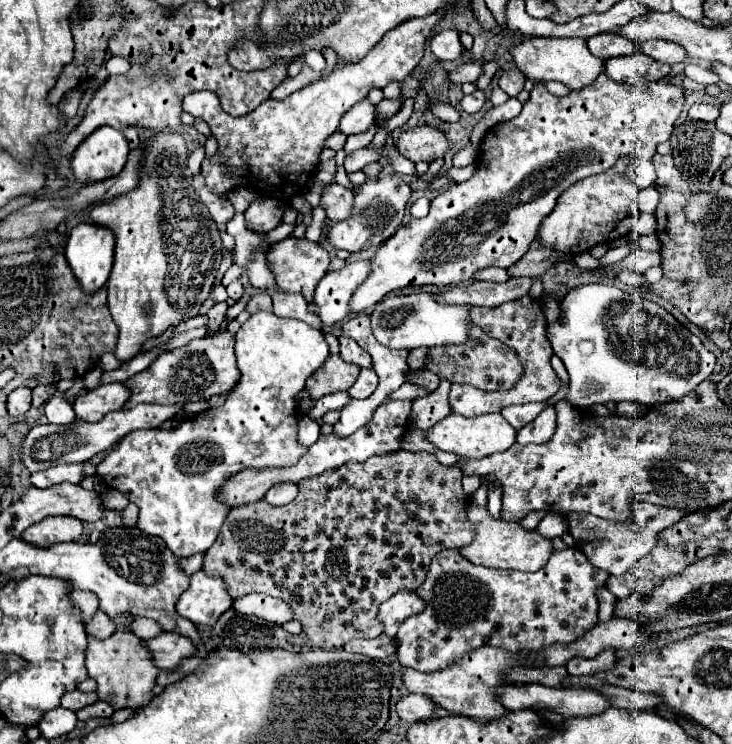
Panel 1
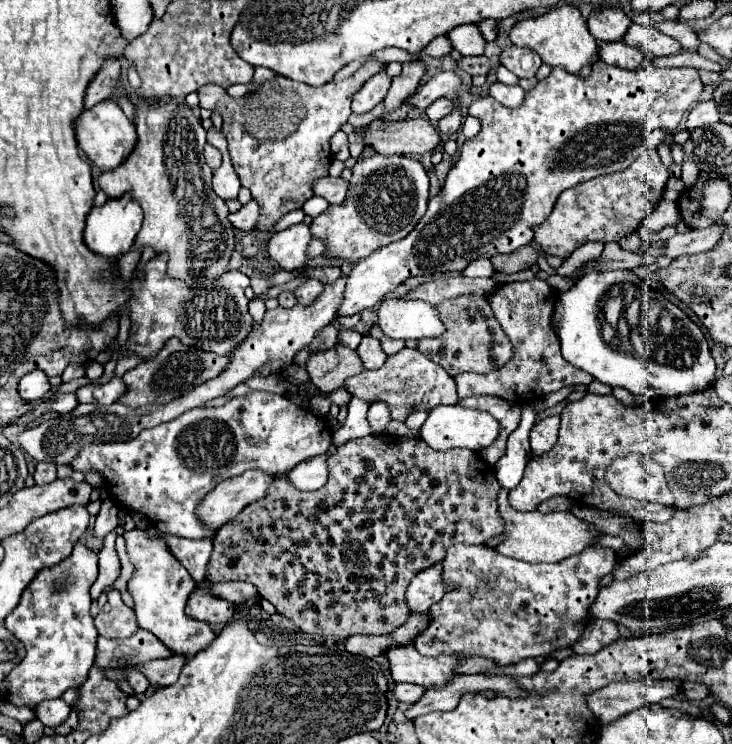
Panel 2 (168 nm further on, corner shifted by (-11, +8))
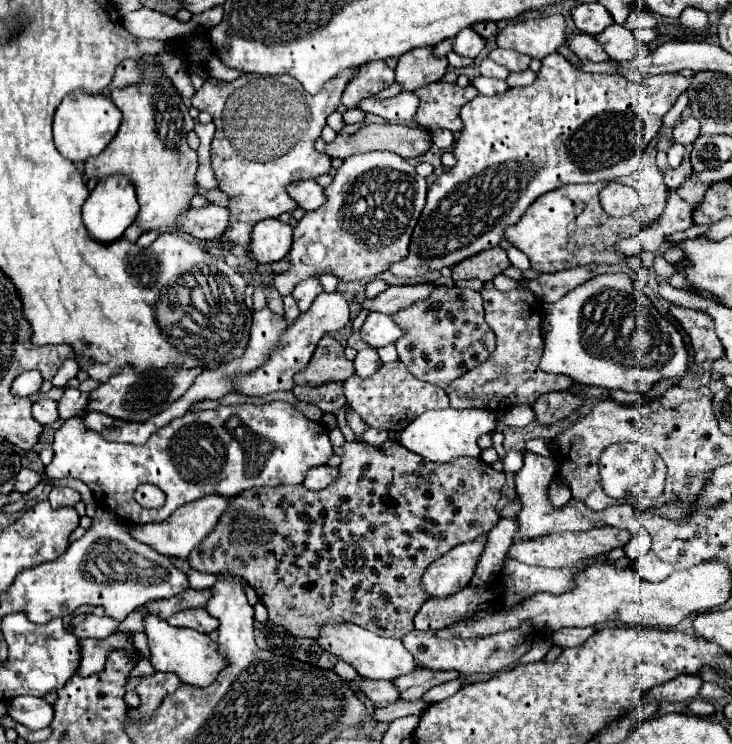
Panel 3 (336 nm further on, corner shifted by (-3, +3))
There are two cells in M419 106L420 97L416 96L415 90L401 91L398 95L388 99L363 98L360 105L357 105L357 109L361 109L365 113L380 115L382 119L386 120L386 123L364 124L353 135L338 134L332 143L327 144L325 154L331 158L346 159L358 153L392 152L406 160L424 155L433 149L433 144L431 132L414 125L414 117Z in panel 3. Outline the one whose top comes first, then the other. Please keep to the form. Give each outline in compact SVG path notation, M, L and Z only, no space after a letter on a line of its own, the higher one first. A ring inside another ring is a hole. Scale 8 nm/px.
M415 90L401 91L398 95L375 99L374 97L363 98L357 109L365 113L372 113L382 117L386 122L414 125L414 117L420 106L420 97L416 96Z
M386 122L364 124L353 135L338 134L332 143L327 144L325 154L331 158L346 159L358 153L392 152L408 160L420 157L431 149L433 149L431 132L424 131L424 129L420 129L420 127L415 125L408 126L406 124Z

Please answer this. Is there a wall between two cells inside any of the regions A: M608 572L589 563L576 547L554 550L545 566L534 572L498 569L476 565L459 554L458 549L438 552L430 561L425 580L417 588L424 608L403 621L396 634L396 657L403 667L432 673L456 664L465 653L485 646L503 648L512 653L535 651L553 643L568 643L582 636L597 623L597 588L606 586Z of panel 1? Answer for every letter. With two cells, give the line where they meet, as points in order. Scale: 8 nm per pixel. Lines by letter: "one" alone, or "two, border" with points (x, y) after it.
A: one

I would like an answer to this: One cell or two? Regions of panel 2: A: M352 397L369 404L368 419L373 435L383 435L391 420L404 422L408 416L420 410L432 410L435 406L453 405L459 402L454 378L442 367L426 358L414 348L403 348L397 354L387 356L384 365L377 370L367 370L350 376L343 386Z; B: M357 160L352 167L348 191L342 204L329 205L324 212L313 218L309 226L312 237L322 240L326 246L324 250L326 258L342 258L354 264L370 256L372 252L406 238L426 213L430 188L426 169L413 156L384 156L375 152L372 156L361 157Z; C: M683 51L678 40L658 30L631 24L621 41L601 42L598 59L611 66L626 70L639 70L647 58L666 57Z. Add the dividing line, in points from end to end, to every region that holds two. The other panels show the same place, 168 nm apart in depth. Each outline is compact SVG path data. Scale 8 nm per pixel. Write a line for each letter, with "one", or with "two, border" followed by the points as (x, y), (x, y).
A: two, border (369, 405), (373, 401), (382, 401), (387, 406), (388, 415), (391, 419)
B: one
C: two, border (621, 41), (634, 48), (647, 57)

